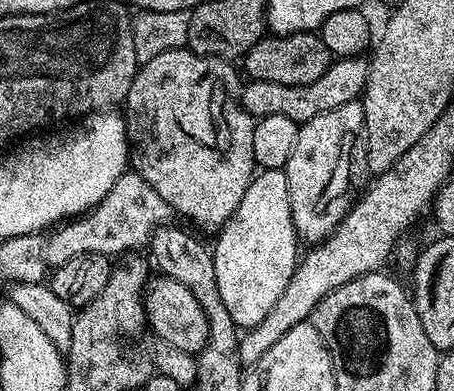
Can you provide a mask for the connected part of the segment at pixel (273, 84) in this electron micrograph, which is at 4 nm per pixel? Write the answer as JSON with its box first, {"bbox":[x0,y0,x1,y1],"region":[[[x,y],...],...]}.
{"bbox":[239,55,368,125],"region":[[[357,55],[348,59],[336,58],[329,69],[325,69],[325,73],[321,73],[321,77],[309,85],[277,85],[277,81],[251,79],[242,84],[239,101],[256,121],[280,115],[302,125],[313,121],[313,117],[321,113],[329,113],[341,105],[356,102],[362,96],[363,86],[367,84],[367,65],[368,60]]]}

